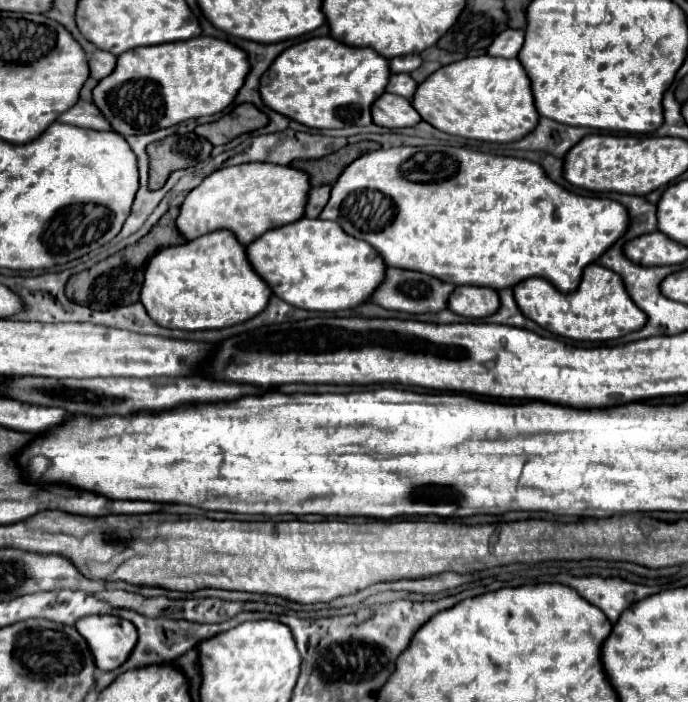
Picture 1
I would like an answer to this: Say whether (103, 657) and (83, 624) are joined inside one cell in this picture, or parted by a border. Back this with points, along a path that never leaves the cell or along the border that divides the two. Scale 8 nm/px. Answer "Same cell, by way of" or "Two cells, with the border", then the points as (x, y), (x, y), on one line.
Same cell, by way of (101, 639)

